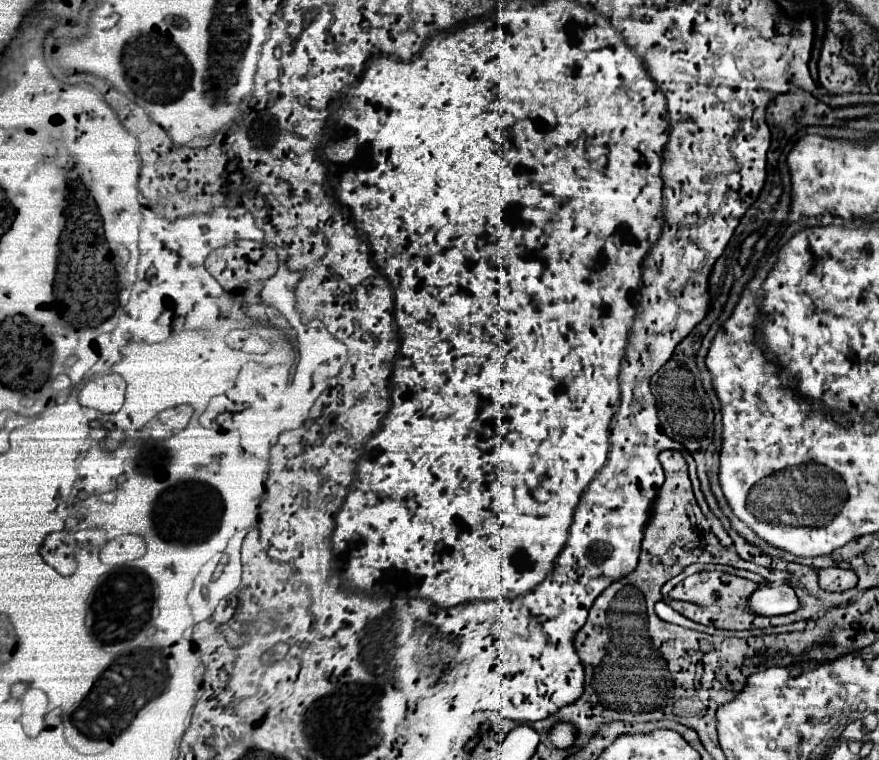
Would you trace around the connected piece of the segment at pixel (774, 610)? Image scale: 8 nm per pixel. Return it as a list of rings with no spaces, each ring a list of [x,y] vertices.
[[[765,584],[749,598],[749,606],[755,614],[791,614],[799,608],[799,598],[789,584]]]

